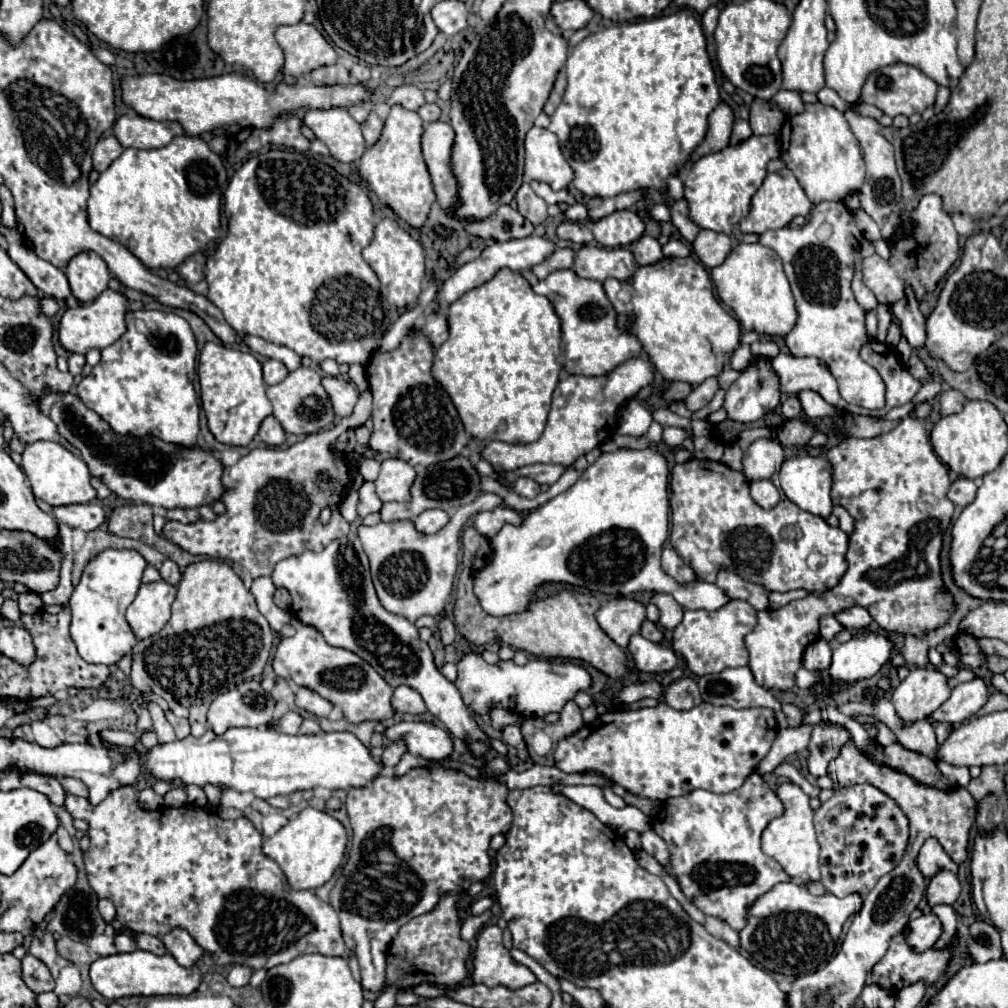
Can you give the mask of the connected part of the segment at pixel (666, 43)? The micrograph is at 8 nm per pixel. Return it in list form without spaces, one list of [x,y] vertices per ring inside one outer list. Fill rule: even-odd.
[[[678,10],[676,14],[654,18],[654,20],[624,22],[586,36],[580,44],[576,44],[572,48],[572,52],[568,56],[566,78],[568,78],[568,86],[566,86],[564,98],[562,98],[560,106],[556,108],[554,116],[550,118],[548,130],[558,136],[562,154],[576,174],[574,186],[586,196],[616,196],[616,194],[622,194],[622,192],[646,190],[646,188],[654,188],[654,190],[664,192],[666,180],[672,174],[678,174],[682,170],[682,166],[688,162],[692,152],[704,140],[704,134],[708,130],[708,114],[716,108],[716,104],[720,104],[720,88],[716,90],[716,76],[714,76],[712,62],[710,62],[710,56],[708,56],[708,50],[706,50],[706,36],[702,32],[700,22],[690,14],[690,10]]]

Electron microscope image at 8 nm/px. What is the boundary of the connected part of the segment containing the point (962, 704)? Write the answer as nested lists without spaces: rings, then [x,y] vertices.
[[[974,678],[970,682],[958,684],[950,698],[932,712],[932,718],[938,722],[952,722],[960,724],[974,716],[988,700],[988,682],[982,678]]]

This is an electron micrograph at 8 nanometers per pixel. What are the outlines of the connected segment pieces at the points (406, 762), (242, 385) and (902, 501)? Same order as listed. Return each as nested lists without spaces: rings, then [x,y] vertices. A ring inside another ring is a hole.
[[[404,752],[402,758],[400,758],[400,762],[398,762],[398,766],[394,768],[394,774],[396,776],[404,776],[408,770],[412,770],[416,766],[432,766],[432,764],[436,764],[436,762],[428,762],[428,760],[420,758],[420,756],[412,756],[412,754]]]
[[[206,342],[198,358],[198,380],[202,410],[216,440],[230,446],[248,446],[256,436],[262,420],[272,414],[260,362],[250,352]]]
[[[906,416],[896,428],[882,436],[846,438],[838,446],[830,448],[826,458],[834,466],[832,502],[844,506],[854,518],[854,532],[848,538],[846,552],[848,570],[834,588],[822,594],[808,594],[806,598],[792,600],[778,610],[758,612],[758,624],[744,642],[750,652],[750,670],[756,682],[768,690],[790,690],[796,684],[796,672],[802,666],[806,646],[820,638],[818,624],[822,616],[836,616],[846,608],[864,606],[882,630],[904,636],[924,636],[944,626],[956,608],[950,592],[944,588],[940,572],[942,540],[954,512],[954,504],[946,496],[950,474],[942,460],[934,454],[924,424],[916,420],[916,416]]]

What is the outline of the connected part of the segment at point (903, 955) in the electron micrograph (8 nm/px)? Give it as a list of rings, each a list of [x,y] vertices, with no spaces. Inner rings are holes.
[[[898,934],[890,940],[890,948],[886,952],[886,956],[874,966],[874,970],[868,974],[868,980],[866,984],[878,984],[882,988],[886,988],[890,994],[896,994],[900,992],[904,986],[912,984],[912,982],[918,982],[918,980],[926,980],[928,984],[934,984],[938,980],[938,976],[942,976],[946,972],[946,964],[950,960],[950,948],[944,948],[944,950],[926,950],[922,954],[914,952],[906,940],[904,940],[904,934]]]

